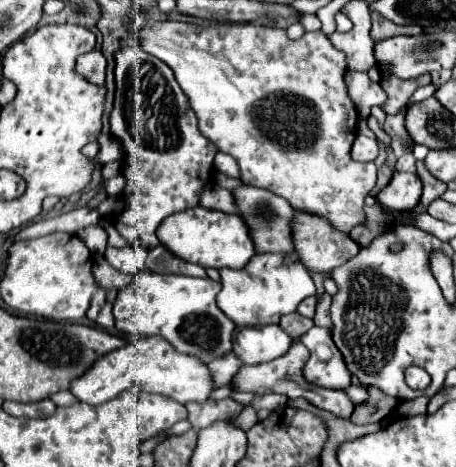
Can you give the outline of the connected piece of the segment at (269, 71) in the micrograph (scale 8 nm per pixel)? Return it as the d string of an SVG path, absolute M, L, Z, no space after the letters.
M147 18L131 32L137 48L157 56L175 72L199 118L199 130L221 152L237 160L245 184L263 186L283 196L295 210L327 218L339 232L351 232L351 228L363 222L365 198L375 186L377 166L375 162L355 162L351 158L359 112L345 84L347 58L321 30L291 40L285 28L279 26L215 22L203 28L189 22Z

